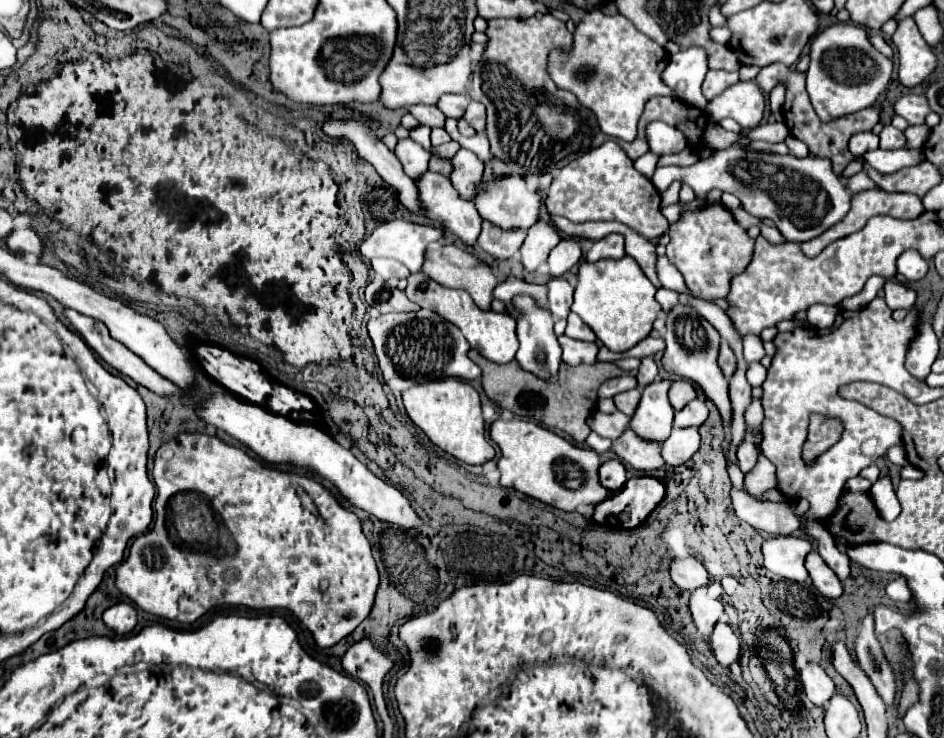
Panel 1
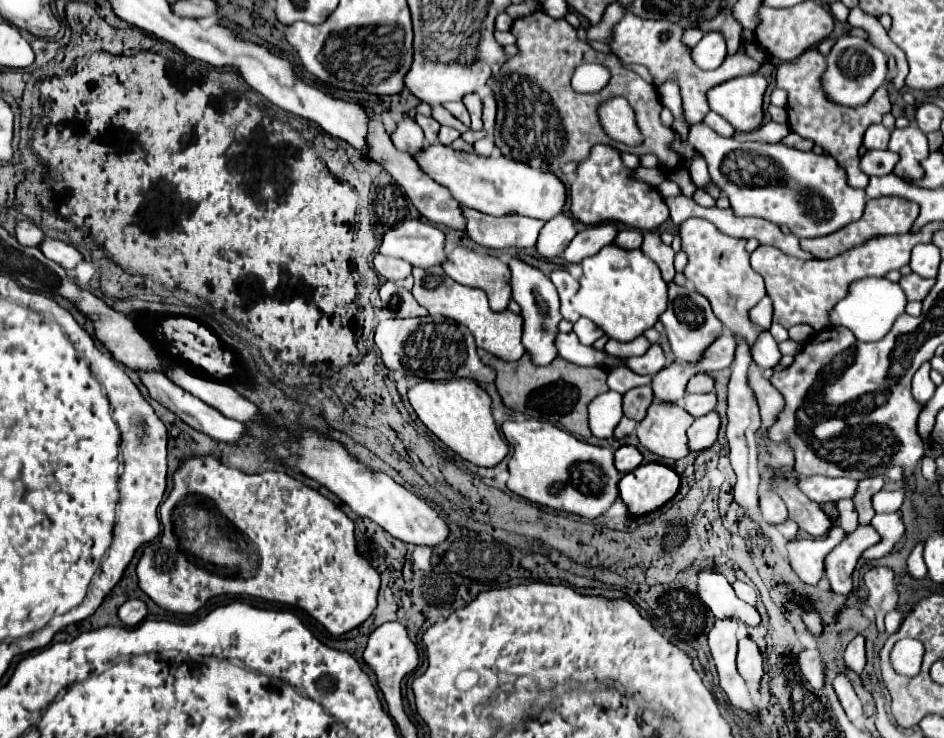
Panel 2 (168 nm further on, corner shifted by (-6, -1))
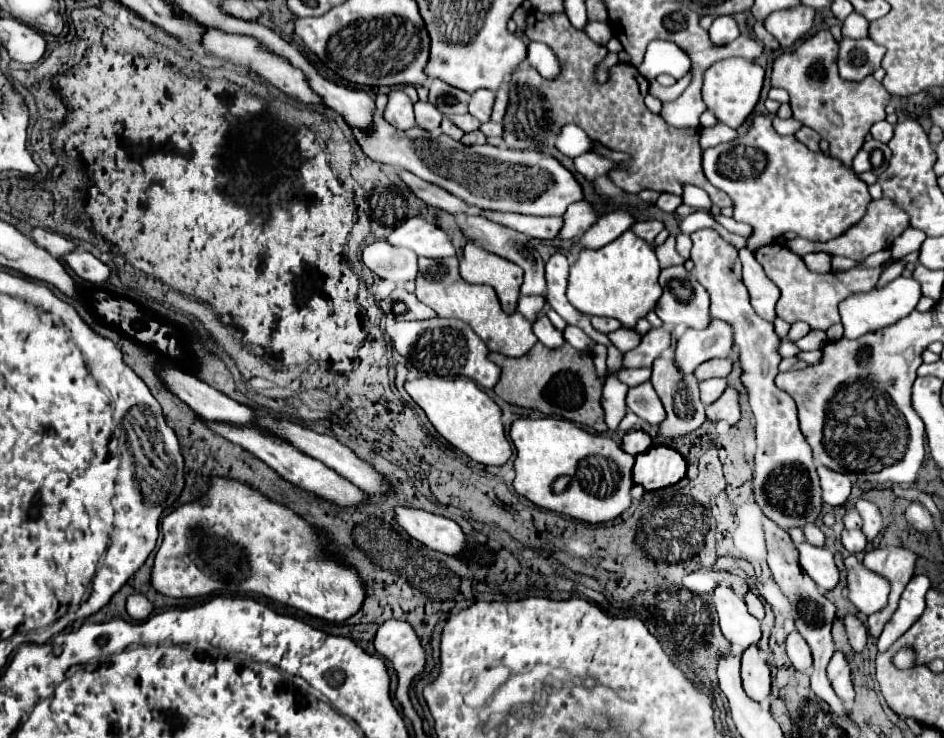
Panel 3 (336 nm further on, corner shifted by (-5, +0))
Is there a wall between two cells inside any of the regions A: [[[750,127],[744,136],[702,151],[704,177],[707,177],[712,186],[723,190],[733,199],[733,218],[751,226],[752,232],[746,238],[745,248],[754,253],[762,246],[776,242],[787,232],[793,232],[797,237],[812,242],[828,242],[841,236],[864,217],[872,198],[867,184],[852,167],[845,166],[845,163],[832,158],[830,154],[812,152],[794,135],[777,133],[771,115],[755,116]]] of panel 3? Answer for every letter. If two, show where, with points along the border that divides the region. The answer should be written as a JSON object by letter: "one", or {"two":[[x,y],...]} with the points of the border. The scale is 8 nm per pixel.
{"A":"one"}

